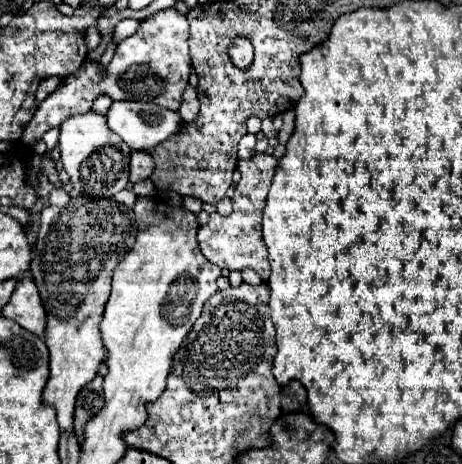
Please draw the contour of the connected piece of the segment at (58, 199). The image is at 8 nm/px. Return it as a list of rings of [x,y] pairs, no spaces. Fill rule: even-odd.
[[[54,188],[50,194],[48,194],[48,204],[54,204],[54,206],[66,206],[70,202],[70,196],[68,192],[60,190],[60,188]]]

